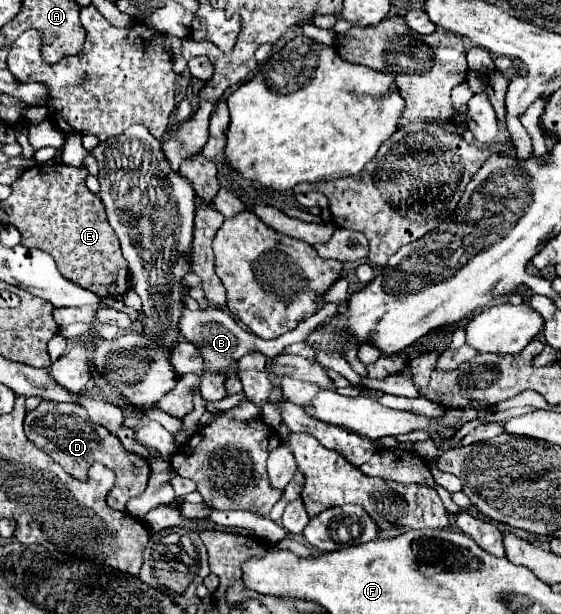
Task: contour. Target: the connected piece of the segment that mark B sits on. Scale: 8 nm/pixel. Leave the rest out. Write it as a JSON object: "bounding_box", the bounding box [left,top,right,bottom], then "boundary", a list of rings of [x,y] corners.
{"bounding_box":[178,303,338,403],"boundary":[[[328,303],[314,315],[306,317],[296,329],[292,329],[290,333],[284,333],[276,339],[260,339],[258,335],[250,333],[248,329],[244,329],[232,315],[228,315],[226,311],[222,313],[222,309],[216,309],[216,307],[210,307],[210,309],[198,309],[198,311],[192,311],[192,309],[182,309],[182,315],[180,315],[180,321],[178,321],[178,329],[182,333],[182,337],[190,343],[194,343],[198,347],[198,353],[200,357],[204,359],[204,373],[202,373],[200,383],[200,393],[204,403],[210,403],[211,401],[218,401],[224,399],[228,393],[226,393],[226,387],[224,387],[224,379],[226,379],[226,371],[238,363],[246,353],[262,353],[266,357],[276,357],[284,347],[292,345],[292,343],[300,343],[300,341],[306,341],[306,337],[320,325],[320,321],[324,321],[326,317],[337,313],[338,305],[334,303]]]}

